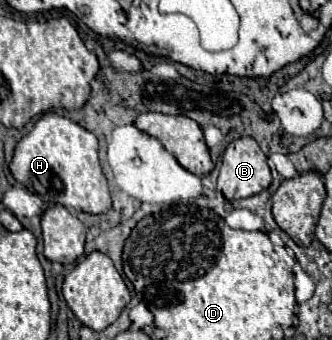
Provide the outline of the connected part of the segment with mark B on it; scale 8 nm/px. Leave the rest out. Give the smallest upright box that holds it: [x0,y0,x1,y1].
[218,137,272,201]

